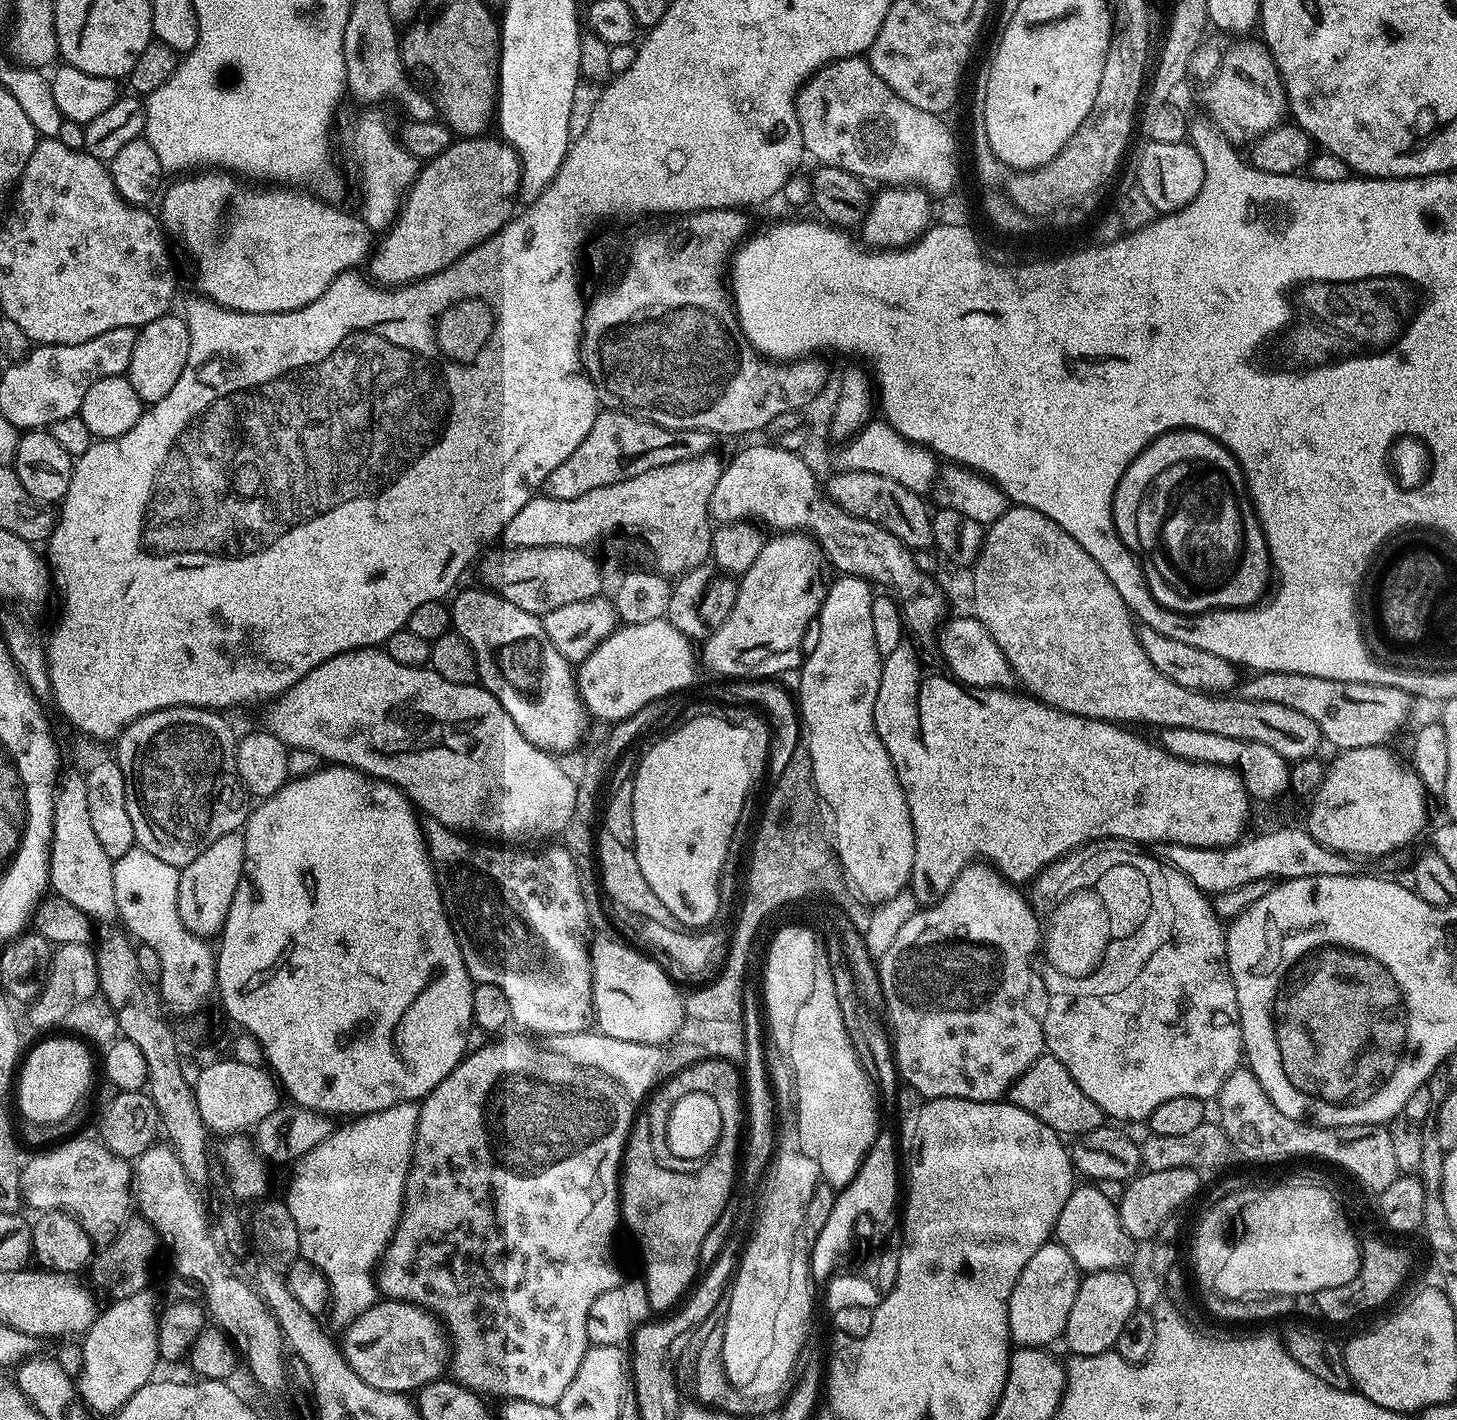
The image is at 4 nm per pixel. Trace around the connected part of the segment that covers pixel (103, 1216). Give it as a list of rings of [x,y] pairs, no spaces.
[[[69,1138],[47,1150],[35,1153],[33,1160],[25,1159],[20,1170],[20,1195],[23,1203],[35,1210],[60,1209],[72,1213],[79,1220],[93,1245],[103,1246],[114,1242],[124,1223],[130,1219],[128,1204],[133,1203],[132,1169],[133,1165],[125,1157],[114,1153],[99,1139],[80,1140]]]

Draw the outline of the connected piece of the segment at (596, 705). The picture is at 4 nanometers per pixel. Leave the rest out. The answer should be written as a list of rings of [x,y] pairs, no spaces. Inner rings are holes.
[[[668,619],[655,620],[654,622],[642,622],[641,624],[625,624],[617,627],[612,636],[603,641],[579,665],[578,687],[580,698],[587,708],[589,717],[615,722],[633,716],[642,706],[646,706],[655,700],[663,701],[664,696],[671,692],[680,692],[688,688],[696,680],[696,660],[698,664],[698,652],[694,649],[693,641],[675,628]]]

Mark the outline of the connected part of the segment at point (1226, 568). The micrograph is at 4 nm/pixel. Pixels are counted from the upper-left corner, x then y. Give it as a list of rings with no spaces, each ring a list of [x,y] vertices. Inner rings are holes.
[[[1190,426],[1162,430],[1121,471],[1114,485],[1112,518],[1118,522],[1121,545],[1126,546],[1142,570],[1145,591],[1157,602],[1160,612],[1181,614],[1189,619],[1238,614],[1240,606],[1256,604],[1264,596],[1264,584],[1270,579],[1270,546],[1262,542],[1256,518],[1239,516],[1234,510],[1220,512],[1220,504],[1231,505],[1242,488],[1246,488],[1246,480],[1238,467],[1238,458],[1218,438]],[[1194,494],[1204,497],[1191,508],[1184,500]]]

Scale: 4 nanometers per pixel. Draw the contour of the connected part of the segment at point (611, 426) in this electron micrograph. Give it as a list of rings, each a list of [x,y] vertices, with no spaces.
[[[602,410],[598,418],[594,418],[590,434],[582,438],[578,450],[574,450],[574,454],[570,454],[570,458],[566,458],[550,478],[546,478],[542,492],[554,498],[578,498],[578,494],[586,494],[586,490],[626,482],[626,478],[654,470],[654,466],[666,466],[670,462],[711,453],[712,443],[714,437],[711,432],[663,428],[659,422],[632,416],[629,412]]]

